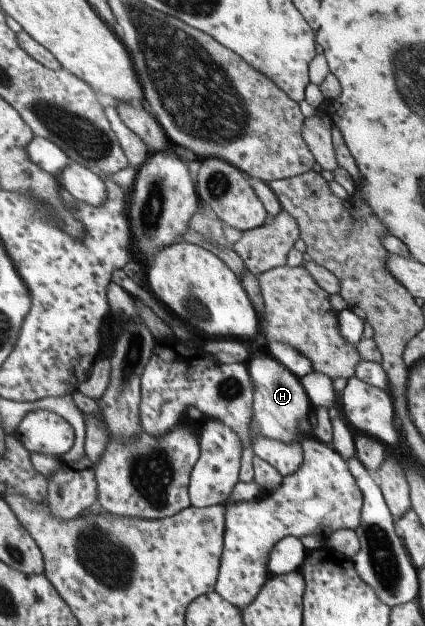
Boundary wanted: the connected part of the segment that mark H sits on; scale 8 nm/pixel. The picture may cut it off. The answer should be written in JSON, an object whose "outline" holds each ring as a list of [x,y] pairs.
{"outline":[[[272,356],[252,358],[245,364],[254,383],[254,419],[249,441],[253,444],[258,437],[270,437],[287,443],[304,442],[306,435],[300,432],[300,420],[307,419],[308,412],[315,408],[301,378]]]}

